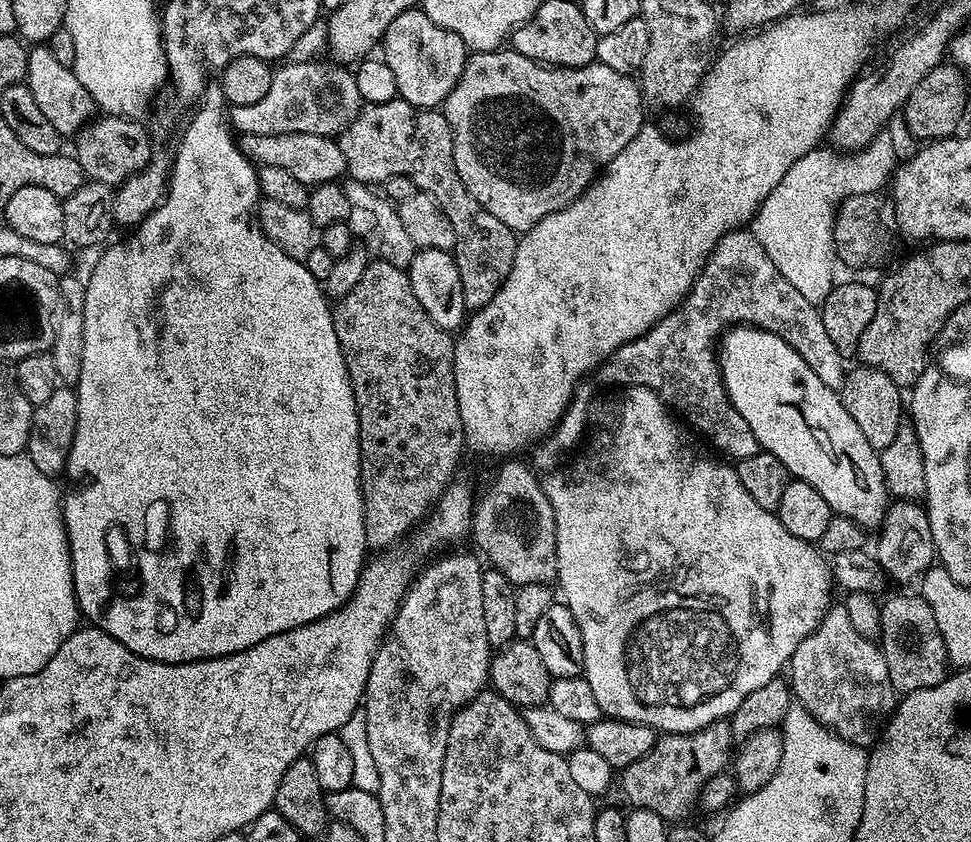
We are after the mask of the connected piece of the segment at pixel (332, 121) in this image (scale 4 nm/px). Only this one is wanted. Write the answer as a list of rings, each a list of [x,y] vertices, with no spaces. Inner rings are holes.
[[[315,59],[305,64],[285,63],[272,74],[270,90],[258,102],[238,105],[230,112],[230,124],[237,133],[256,135],[316,134],[339,137],[352,125],[362,107],[358,82],[347,67],[339,63],[320,64]]]

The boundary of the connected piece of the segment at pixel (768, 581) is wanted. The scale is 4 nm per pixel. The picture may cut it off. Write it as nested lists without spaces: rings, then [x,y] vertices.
[[[633,384],[617,392],[620,393],[617,396],[610,397],[597,412],[595,409],[594,424],[596,420],[596,429],[593,430],[592,441],[588,444],[588,453],[585,456],[578,457],[576,465],[573,468],[568,468],[565,472],[560,472],[561,470],[549,471],[545,475],[548,477],[543,477],[542,480],[544,492],[548,495],[548,501],[554,510],[554,518],[556,519],[556,549],[558,550],[556,580],[558,585],[560,584],[561,594],[564,595],[561,596],[563,604],[570,610],[570,614],[574,614],[574,622],[578,622],[578,630],[582,634],[582,654],[584,655],[584,671],[582,675],[586,682],[590,682],[590,690],[594,690],[594,698],[598,698],[598,706],[601,713],[613,720],[625,720],[635,724],[649,724],[650,727],[664,734],[697,732],[700,728],[710,726],[715,720],[731,717],[732,712],[738,710],[738,706],[742,706],[742,698],[746,698],[746,694],[751,694],[754,690],[758,690],[758,686],[763,686],[766,682],[777,679],[789,667],[789,660],[791,660],[799,644],[822,622],[823,616],[827,614],[830,605],[833,603],[832,588],[834,589],[834,584],[830,564],[809,541],[802,538],[794,538],[794,534],[790,534],[790,530],[786,530],[786,526],[782,526],[780,517],[775,512],[762,510],[762,506],[758,506],[758,502],[754,502],[754,498],[750,498],[750,494],[746,494],[746,486],[742,486],[735,467],[731,463],[723,462],[724,464],[715,464],[710,457],[703,456],[700,453],[698,445],[684,440],[685,425],[673,415],[668,405],[660,399],[660,396],[654,394],[654,390]]]

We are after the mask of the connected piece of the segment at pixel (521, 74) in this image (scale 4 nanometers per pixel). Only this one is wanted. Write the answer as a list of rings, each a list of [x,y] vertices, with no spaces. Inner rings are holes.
[[[497,50],[469,55],[454,90],[450,90],[444,100],[442,111],[452,131],[454,166],[458,170],[458,178],[462,178],[468,193],[478,198],[480,205],[490,210],[490,214],[494,214],[498,222],[506,222],[506,226],[510,226],[513,232],[523,234],[529,232],[538,222],[542,222],[542,218],[570,206],[588,189],[588,185],[596,179],[604,165],[612,161],[620,153],[622,146],[626,146],[626,142],[630,142],[630,138],[634,138],[634,134],[638,134],[638,130],[644,127],[644,104],[646,105],[646,100],[639,83],[631,75],[610,70],[610,66],[605,64],[593,62],[581,68],[558,68],[540,64],[537,60],[531,60],[511,50]]]

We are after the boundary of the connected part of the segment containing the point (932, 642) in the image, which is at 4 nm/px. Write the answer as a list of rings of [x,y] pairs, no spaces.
[[[919,594],[892,596],[881,603],[878,645],[884,652],[889,680],[896,694],[938,686],[938,682],[949,675],[950,665],[942,642],[942,630],[938,630],[934,610]]]

